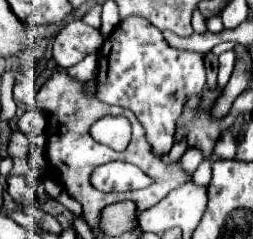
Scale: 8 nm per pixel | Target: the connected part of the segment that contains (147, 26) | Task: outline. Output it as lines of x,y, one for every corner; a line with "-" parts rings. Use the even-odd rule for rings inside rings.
129,17
121,21
99,49
99,73
95,97
109,105
131,109
147,131
155,153
167,155
177,131
183,103
205,89
203,53
169,47
163,33
147,19

